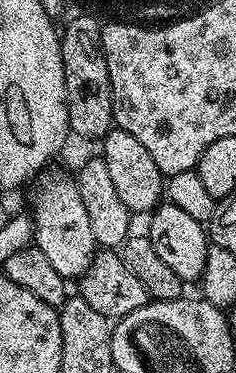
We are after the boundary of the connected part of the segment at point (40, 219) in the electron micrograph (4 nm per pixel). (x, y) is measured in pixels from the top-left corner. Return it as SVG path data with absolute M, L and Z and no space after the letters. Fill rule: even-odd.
M74 180L55 181L36 199L33 245L34 248L45 251L45 256L49 258L49 263L53 263L57 275L65 279L78 279L90 268L97 246L89 214L85 212L85 203L81 203L81 191Z

